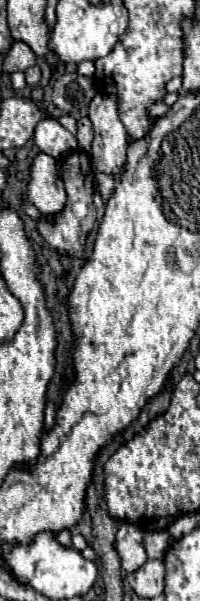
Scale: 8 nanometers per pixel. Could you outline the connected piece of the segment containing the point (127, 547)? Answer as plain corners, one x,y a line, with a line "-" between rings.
122,523
116,533
116,549
124,573
134,573
146,563
146,553
142,547
142,529
132,523

